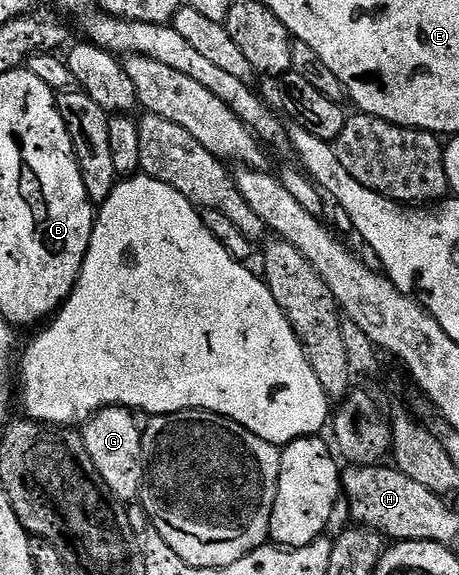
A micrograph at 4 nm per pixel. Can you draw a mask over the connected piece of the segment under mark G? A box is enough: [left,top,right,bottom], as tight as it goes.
[80,407,146,505]

